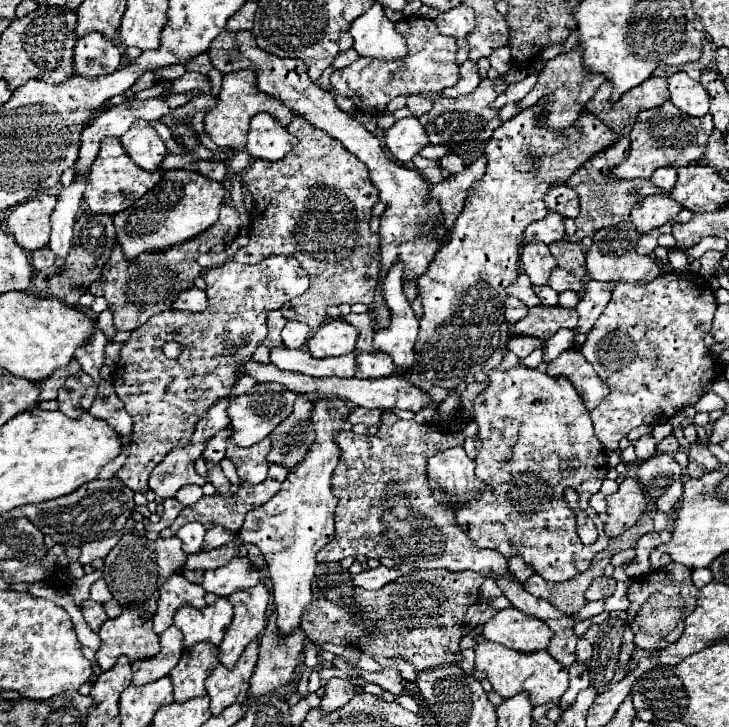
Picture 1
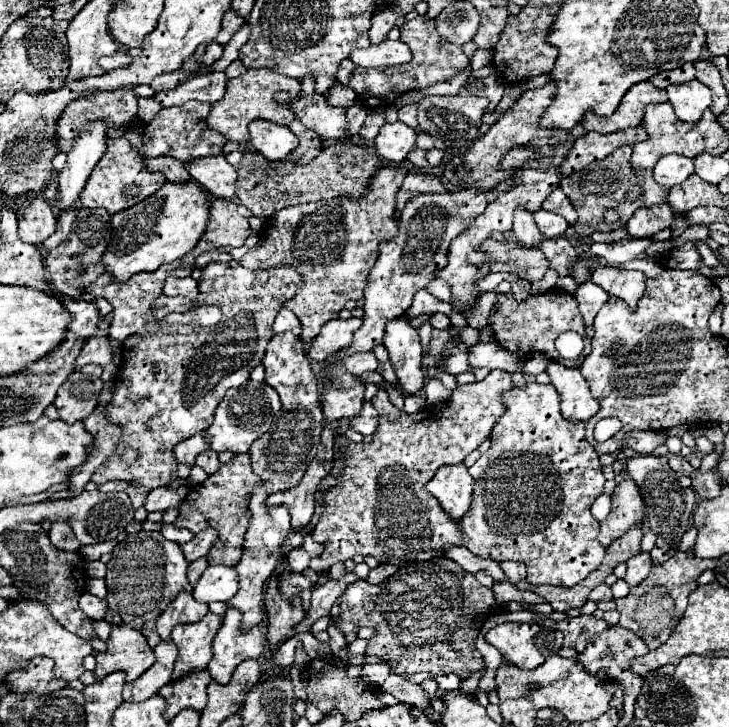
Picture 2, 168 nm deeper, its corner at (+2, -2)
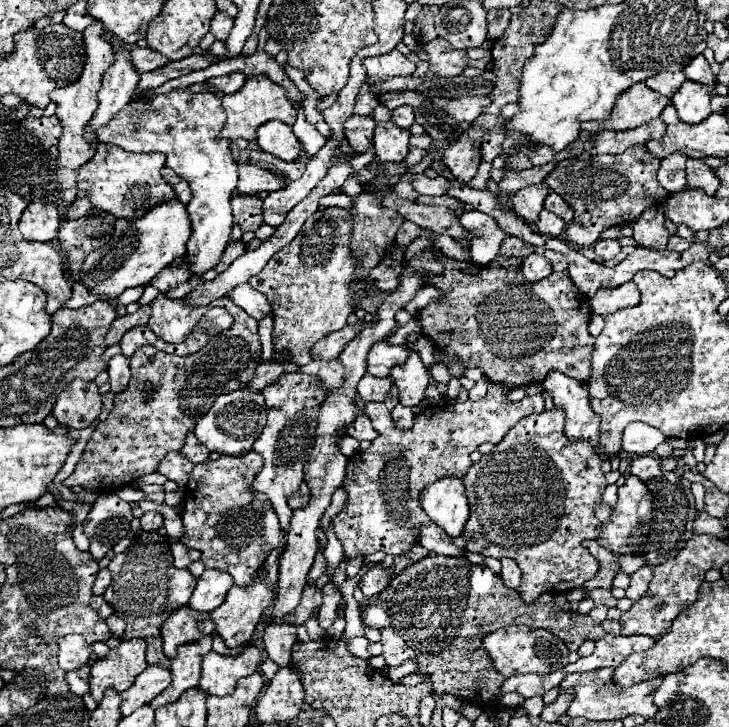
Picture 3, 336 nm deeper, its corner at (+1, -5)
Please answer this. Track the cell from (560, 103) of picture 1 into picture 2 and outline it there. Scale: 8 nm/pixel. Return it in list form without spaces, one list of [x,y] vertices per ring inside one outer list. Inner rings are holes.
[[[548,81],[542,89],[536,91],[526,91],[522,93],[522,97],[514,103],[514,107],[510,111],[506,111],[504,115],[500,115],[500,119],[488,129],[486,135],[482,135],[466,153],[464,157],[464,167],[458,167],[458,177],[464,185],[468,187],[478,187],[482,191],[498,185],[500,181],[506,179],[506,175],[514,175],[514,171],[502,171],[502,155],[506,155],[506,149],[510,147],[530,147],[530,149],[538,149],[540,157],[552,157],[552,149],[558,145],[570,145],[574,139],[582,137],[586,133],[586,129],[582,125],[576,125],[572,131],[558,131],[558,129],[540,129],[538,127],[538,119],[544,113],[544,109],[550,105],[554,95],[554,83]]]

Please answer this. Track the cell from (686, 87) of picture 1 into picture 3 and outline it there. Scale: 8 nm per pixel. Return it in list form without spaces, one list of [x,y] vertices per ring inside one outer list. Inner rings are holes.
[[[683,82],[683,86],[671,98],[679,118],[687,124],[699,124],[711,114],[709,88],[699,82]]]

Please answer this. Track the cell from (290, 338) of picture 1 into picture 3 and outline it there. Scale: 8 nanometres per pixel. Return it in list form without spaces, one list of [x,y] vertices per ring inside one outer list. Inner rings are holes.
[[[243,284],[243,286],[237,286],[235,290],[229,292],[231,300],[241,306],[251,318],[255,318],[257,322],[261,322],[265,316],[271,316],[273,314],[273,306],[271,302],[261,294],[257,292],[255,288],[251,288],[249,284]]]

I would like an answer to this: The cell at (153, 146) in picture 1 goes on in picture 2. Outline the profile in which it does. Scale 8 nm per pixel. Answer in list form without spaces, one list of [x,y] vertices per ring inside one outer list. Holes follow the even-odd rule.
[[[144,155],[144,159],[146,159],[146,167],[150,171],[164,173],[170,183],[190,181],[190,173],[186,171],[186,165],[182,161],[178,161],[178,159],[174,159],[174,157],[154,157],[154,159],[150,159],[150,157]]]

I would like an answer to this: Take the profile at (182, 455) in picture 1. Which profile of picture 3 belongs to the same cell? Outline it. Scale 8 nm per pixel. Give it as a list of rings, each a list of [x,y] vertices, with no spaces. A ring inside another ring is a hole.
[[[145,512],[141,516],[141,528],[151,532],[151,530],[157,530],[163,526],[163,516],[159,512]]]

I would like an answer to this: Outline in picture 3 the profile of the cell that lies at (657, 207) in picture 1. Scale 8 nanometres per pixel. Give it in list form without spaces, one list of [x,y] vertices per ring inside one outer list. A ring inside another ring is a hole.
[[[659,206],[647,208],[635,222],[633,222],[633,238],[639,246],[649,248],[663,248],[669,240],[669,232],[665,228],[665,216]]]

